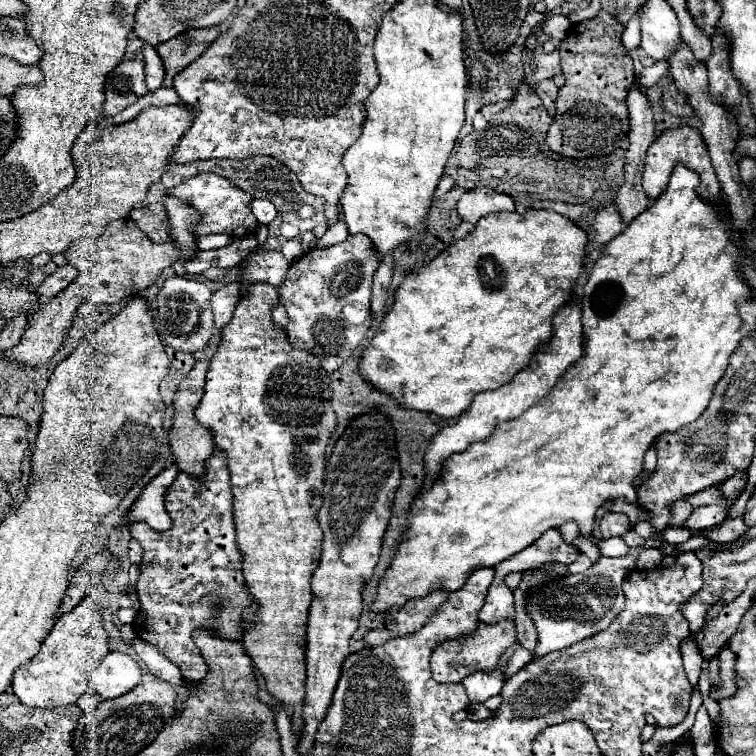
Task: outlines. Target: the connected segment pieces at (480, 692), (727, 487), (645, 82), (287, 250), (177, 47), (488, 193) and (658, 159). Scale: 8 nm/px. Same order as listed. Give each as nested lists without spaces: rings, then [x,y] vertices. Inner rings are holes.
[[[513,644],[511,650],[507,650],[503,654],[503,660],[499,660],[499,668],[495,672],[475,672],[471,676],[467,676],[463,680],[463,686],[469,694],[471,704],[483,704],[487,698],[497,696],[503,688],[503,672],[507,666],[507,660],[511,658],[511,654],[519,648],[519,644]]]
[[[741,472],[741,474],[735,474],[731,476],[727,482],[721,484],[721,496],[725,496],[729,500],[729,496],[733,498],[733,502],[741,496],[741,490],[745,490],[745,484],[747,484],[747,472]]]
[[[659,60],[649,68],[643,68],[643,66],[635,64],[635,80],[637,80],[639,90],[647,90],[647,88],[655,86],[657,82],[665,80],[667,76],[669,76],[669,72],[667,72],[667,62],[665,60],[663,62]]]
[[[287,240],[281,248],[281,252],[285,254],[288,262],[291,264],[297,258],[303,255],[303,250],[301,250],[301,242],[299,240]]]
[[[207,28],[207,30],[191,30],[183,36],[177,36],[175,40],[163,42],[155,46],[157,54],[163,60],[165,66],[165,88],[173,88],[173,78],[187,68],[195,58],[203,54],[203,50],[219,36],[219,28]]]
[[[491,188],[467,190],[457,202],[457,212],[465,222],[475,224],[479,218],[499,210],[515,210],[515,200],[507,194],[497,194]]]
[[[687,126],[677,128],[677,130],[667,130],[647,150],[647,164],[645,164],[645,172],[643,172],[643,190],[645,190],[649,200],[657,200],[663,194],[663,190],[669,184],[669,176],[671,176],[671,172],[673,172],[673,168],[677,164],[683,164],[689,170],[695,170],[699,174],[701,182],[697,186],[697,194],[701,196],[701,200],[705,200],[705,202],[709,202],[713,206],[725,206],[727,204],[725,196],[723,196],[723,190],[721,190],[721,184],[717,180],[715,168],[711,166],[707,146],[705,146],[703,138],[701,138],[699,130],[693,130],[693,128],[687,128]]]

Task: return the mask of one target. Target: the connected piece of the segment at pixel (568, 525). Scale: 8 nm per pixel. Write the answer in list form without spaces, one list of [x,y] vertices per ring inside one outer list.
[[[565,522],[563,526],[559,526],[559,532],[565,544],[575,544],[579,538],[579,526],[575,522]]]

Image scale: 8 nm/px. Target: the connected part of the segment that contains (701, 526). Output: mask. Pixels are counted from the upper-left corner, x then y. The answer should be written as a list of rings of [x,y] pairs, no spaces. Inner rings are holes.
[[[707,504],[707,506],[699,506],[691,512],[691,516],[683,522],[681,528],[689,528],[691,532],[697,532],[697,530],[707,530],[707,528],[713,528],[713,526],[719,526],[727,512],[729,512],[731,506],[721,506],[721,504]]]

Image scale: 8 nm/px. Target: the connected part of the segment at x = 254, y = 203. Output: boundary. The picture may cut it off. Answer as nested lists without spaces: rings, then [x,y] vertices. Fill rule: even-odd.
[[[251,200],[249,208],[255,214],[255,218],[259,220],[259,224],[269,224],[277,216],[277,210],[269,200]]]

